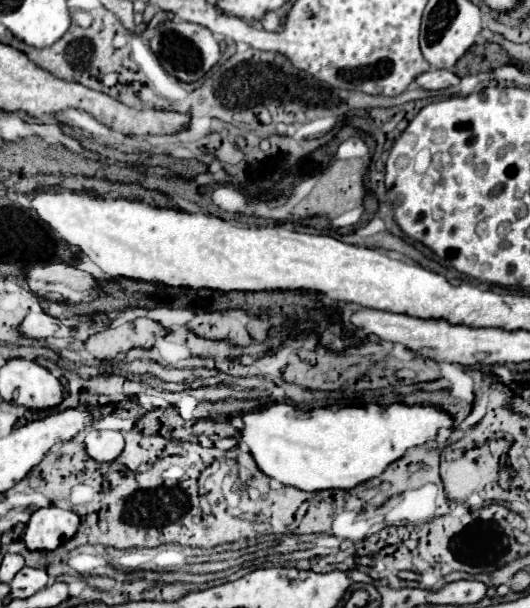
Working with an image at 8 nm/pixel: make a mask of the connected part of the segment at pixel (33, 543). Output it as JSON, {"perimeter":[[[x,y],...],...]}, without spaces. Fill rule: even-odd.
{"perimeter":[[[58,506],[40,508],[32,514],[26,526],[24,542],[28,550],[50,552],[56,550],[60,544],[68,542],[76,534],[78,524],[80,518],[70,510],[62,510]]]}

